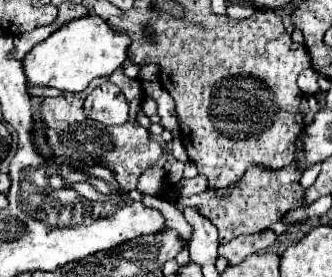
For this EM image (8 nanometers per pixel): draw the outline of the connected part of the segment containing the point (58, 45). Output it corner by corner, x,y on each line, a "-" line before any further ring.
86,16
64,24
50,38
36,44
24,58
24,72
34,86
52,86
66,92
82,92
94,78
110,76
128,58
130,36
114,32
102,18

